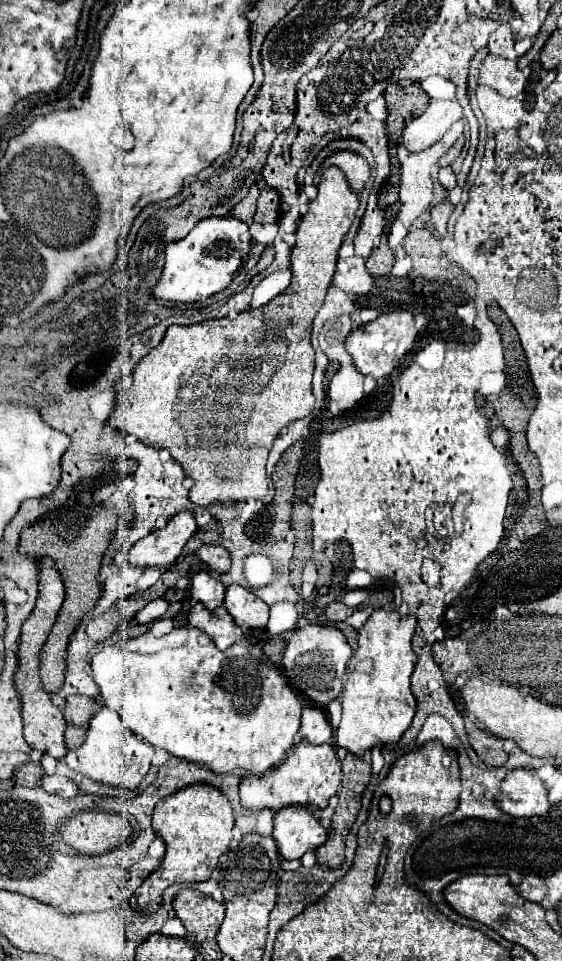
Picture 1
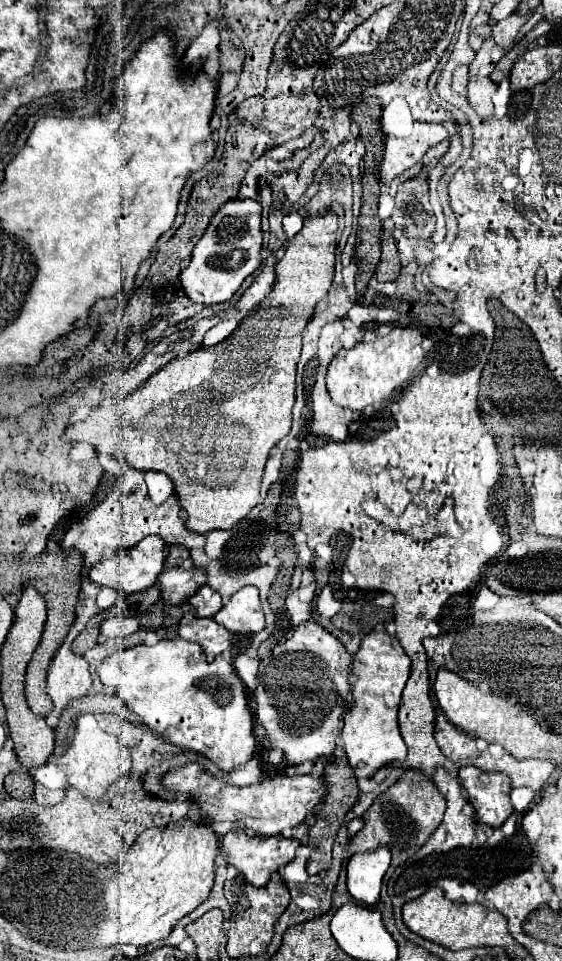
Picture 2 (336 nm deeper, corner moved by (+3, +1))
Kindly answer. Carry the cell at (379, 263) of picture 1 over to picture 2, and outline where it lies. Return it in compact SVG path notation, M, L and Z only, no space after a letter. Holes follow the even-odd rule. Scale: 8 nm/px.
M385 228L383 240L381 240L381 260L377 264L375 276L381 282L393 282L393 280L397 280L399 272L401 272L401 262L397 256L397 246L391 236L391 230Z

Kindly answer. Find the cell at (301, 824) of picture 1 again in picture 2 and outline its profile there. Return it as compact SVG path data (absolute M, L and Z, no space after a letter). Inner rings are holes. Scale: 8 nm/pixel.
M235 830L225 834L225 838L221 840L221 848L227 852L227 862L229 866L235 866L241 874L245 874L247 882L251 882L253 886L265 886L269 882L269 876L273 872L277 872L281 866L289 864L295 858L297 848L301 846L301 842L297 842L295 838L283 838L283 836L249 836L245 830Z

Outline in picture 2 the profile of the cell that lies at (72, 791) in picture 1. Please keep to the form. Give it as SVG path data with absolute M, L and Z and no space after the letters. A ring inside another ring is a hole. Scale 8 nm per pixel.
M35 784L35 794L33 798L39 802L39 804L45 804L45 806L51 806L51 804L59 804L63 798L65 798L65 790L59 788L59 790L49 790L45 788L43 784Z

